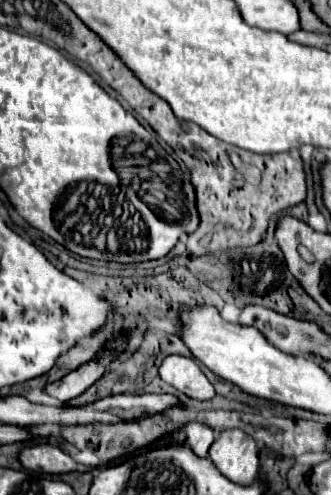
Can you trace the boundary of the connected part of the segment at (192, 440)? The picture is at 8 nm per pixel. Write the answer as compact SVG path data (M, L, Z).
M190 422L186 426L186 444L198 454L198 456L208 456L208 448L214 442L214 430L208 424L202 422Z

